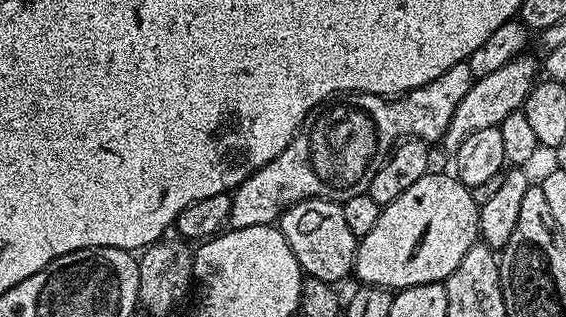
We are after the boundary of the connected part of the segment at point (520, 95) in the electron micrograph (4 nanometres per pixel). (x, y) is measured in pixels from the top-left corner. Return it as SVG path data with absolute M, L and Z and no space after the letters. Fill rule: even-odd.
M529 54L516 56L509 60L499 70L492 74L483 74L476 77L473 85L463 94L463 102L455 106L455 114L451 114L451 122L447 126L443 137L443 145L449 151L449 154L456 154L459 146L475 134L475 130L487 130L504 125L504 120L512 114L513 111L520 109L524 105L525 99L528 98L530 90L539 76L539 64L529 57Z

